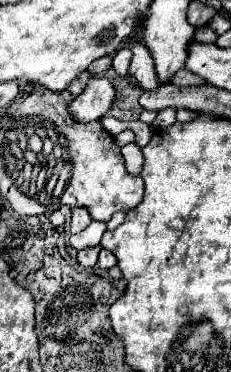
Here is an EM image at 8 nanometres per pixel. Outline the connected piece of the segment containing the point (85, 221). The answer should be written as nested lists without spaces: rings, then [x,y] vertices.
[[[73,208],[71,210],[71,234],[79,234],[81,230],[85,230],[91,222],[91,216],[89,212],[85,212],[83,208]]]

